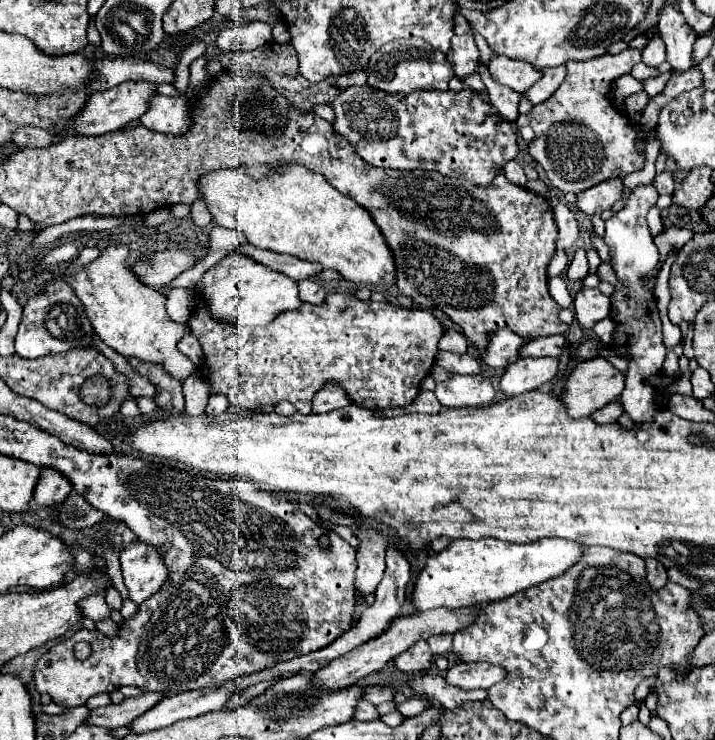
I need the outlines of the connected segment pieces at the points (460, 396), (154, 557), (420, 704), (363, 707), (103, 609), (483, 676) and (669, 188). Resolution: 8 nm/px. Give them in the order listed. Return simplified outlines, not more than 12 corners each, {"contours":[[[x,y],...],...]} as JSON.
{"contours":[[[453,375],[435,395],[445,407],[493,403],[489,377]],[[133,541],[121,551],[129,597],[137,605],[167,579],[157,549]],[[421,695],[409,697],[397,705],[405,717],[431,707],[431,699]],[[363,699],[357,705],[357,721],[375,721],[379,713],[373,703]],[[105,595],[85,599],[81,609],[95,623],[109,619]],[[455,663],[447,683],[489,689],[507,677],[501,665]],[[671,173],[655,175],[653,185],[659,195],[671,195],[675,189]]]}

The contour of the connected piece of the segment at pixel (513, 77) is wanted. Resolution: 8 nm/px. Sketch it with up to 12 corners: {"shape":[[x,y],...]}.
{"shape":[[497,55],[489,73],[497,83],[525,93],[543,75],[529,63]]}

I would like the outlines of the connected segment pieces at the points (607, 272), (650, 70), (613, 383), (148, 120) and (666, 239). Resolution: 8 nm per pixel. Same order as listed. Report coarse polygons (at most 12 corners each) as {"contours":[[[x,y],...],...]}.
{"contours":[[[609,263],[597,267],[597,277],[617,287],[615,273]],[[637,63],[631,69],[631,75],[637,81],[669,73],[669,63],[661,67],[645,67],[645,63]],[[607,359],[579,361],[559,401],[569,417],[615,401],[623,373]],[[155,95],[141,125],[185,135],[191,125],[189,101]],[[669,227],[655,237],[661,261],[671,247],[683,247],[691,235],[687,229]]]}

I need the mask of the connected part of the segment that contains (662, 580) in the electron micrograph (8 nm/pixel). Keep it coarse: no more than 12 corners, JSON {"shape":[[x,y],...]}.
{"shape":[[647,559],[647,583],[661,589],[667,583],[667,573],[657,559]]}

